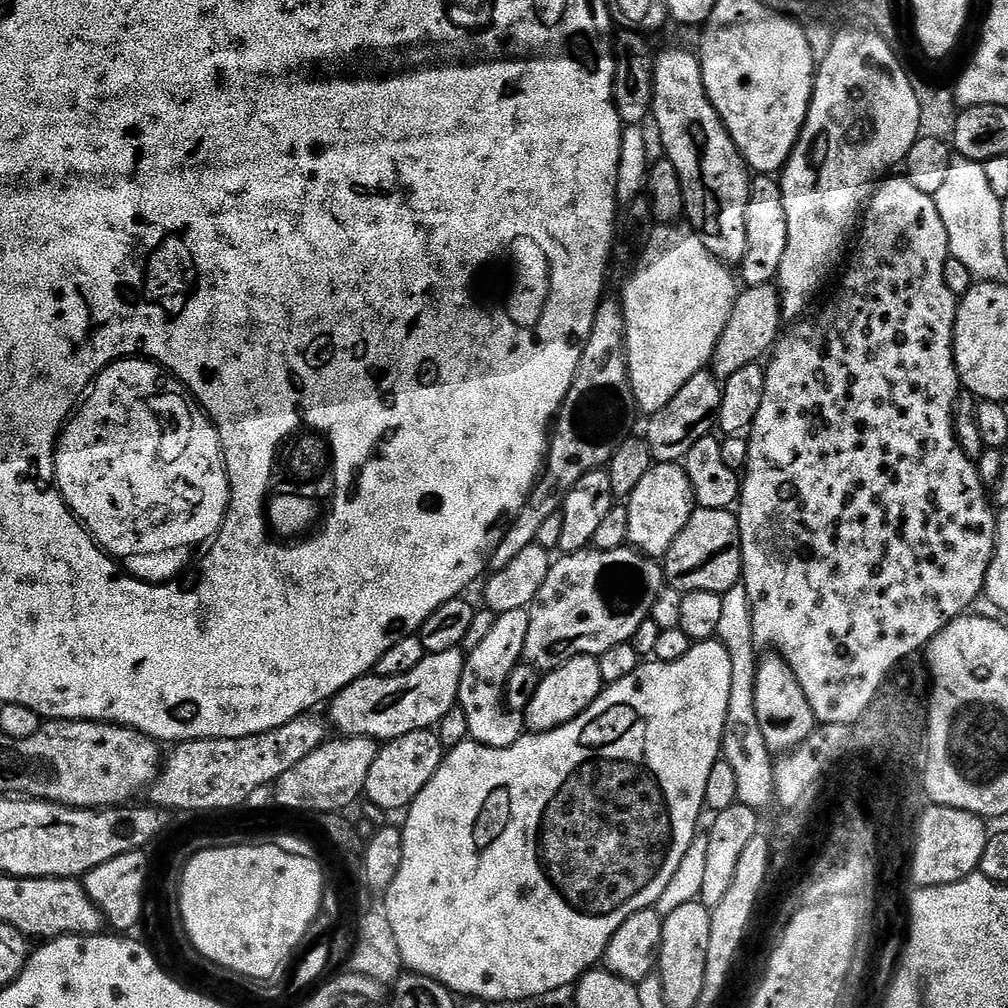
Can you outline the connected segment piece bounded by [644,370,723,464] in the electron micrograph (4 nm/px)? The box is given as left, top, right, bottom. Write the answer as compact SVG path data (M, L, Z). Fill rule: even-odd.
M709 371L699 372L682 386L682 390L661 411L651 415L644 439L650 448L650 457L656 464L671 464L687 457L693 446L709 432L708 420L719 411L723 391L719 381Z

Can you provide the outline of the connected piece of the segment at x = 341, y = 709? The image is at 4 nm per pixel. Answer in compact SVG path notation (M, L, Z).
M459 649L438 654L429 653L412 671L389 677L385 679L386 682L379 683L374 676L358 680L332 698L328 706L330 718L333 724L344 732L364 733L376 740L382 738L381 741L384 742L398 740L408 733L433 729L451 710L453 712L459 701L465 659L465 655Z

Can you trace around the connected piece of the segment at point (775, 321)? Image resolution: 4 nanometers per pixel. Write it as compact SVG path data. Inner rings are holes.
M752 286L744 291L748 292L742 293L737 300L735 297L734 303L731 305L726 330L722 330L722 338L710 361L711 371L720 378L730 377L746 367L747 364L759 361L761 359L759 356L764 351L767 353L781 335L780 292L772 286Z

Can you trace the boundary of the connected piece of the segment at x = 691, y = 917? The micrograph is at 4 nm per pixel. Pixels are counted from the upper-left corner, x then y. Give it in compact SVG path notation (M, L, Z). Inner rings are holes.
M695 902L674 910L663 923L658 980L660 984L668 980L668 988L663 992L672 992L671 1000L676 1000L676 996L680 996L676 1004L694 1004L692 996L696 996L696 992L703 995L712 915L707 906L701 902Z

